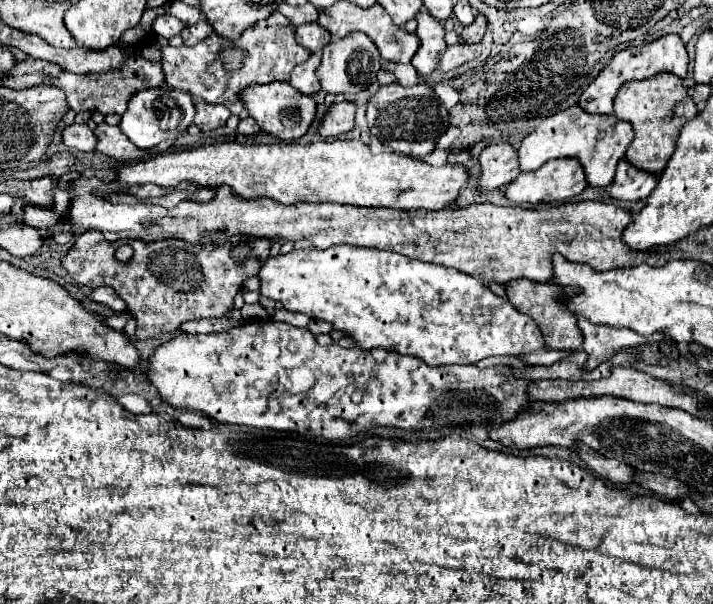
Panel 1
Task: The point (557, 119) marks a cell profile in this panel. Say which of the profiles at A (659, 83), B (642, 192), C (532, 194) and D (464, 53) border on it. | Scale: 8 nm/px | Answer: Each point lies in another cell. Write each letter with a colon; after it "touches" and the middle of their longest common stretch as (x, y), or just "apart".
A: touches (632, 129)
B: touches (615, 172)
C: touches (560, 158)
D: apart

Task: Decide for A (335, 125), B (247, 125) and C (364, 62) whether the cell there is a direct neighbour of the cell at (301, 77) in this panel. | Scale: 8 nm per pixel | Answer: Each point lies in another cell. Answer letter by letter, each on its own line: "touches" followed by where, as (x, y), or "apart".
A: apart
B: apart
C: touches (316, 70)

